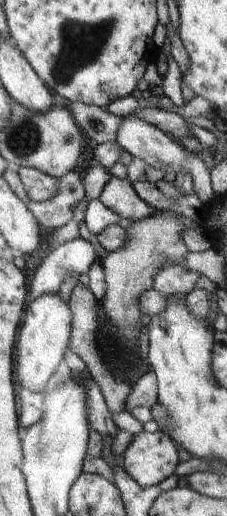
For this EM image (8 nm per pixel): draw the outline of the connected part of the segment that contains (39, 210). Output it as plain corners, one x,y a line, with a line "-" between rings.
72,170
62,179
57,198
42,203
29,199
27,206
44,227
58,230
76,222
77,212
86,198
85,177
78,170

